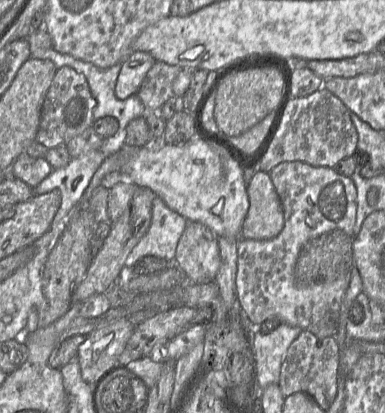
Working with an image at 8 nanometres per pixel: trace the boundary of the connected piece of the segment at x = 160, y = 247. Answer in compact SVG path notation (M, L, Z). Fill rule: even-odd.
M156 197L152 204L151 223L146 234L141 238L137 245L128 255L125 264L128 261L128 268L137 260L144 257L171 258L174 257L174 250L177 247L179 237L183 234L188 220L178 212L170 209L162 199Z

